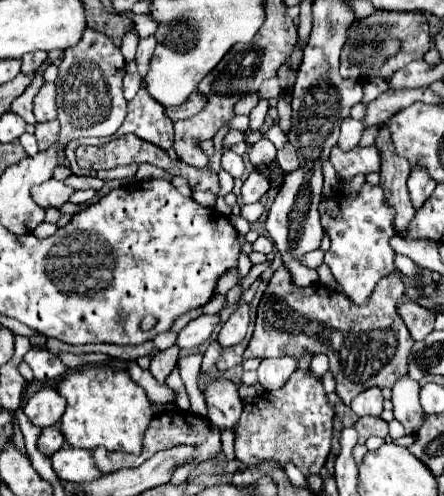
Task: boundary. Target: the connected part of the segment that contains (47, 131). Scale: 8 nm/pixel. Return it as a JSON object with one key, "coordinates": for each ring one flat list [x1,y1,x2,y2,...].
{"coordinates":[[53,120,53,122,43,122,43,124,35,124,35,136,37,136,37,144,39,144,39,150,45,152,47,148,51,146,57,146,59,144,59,122]]}

